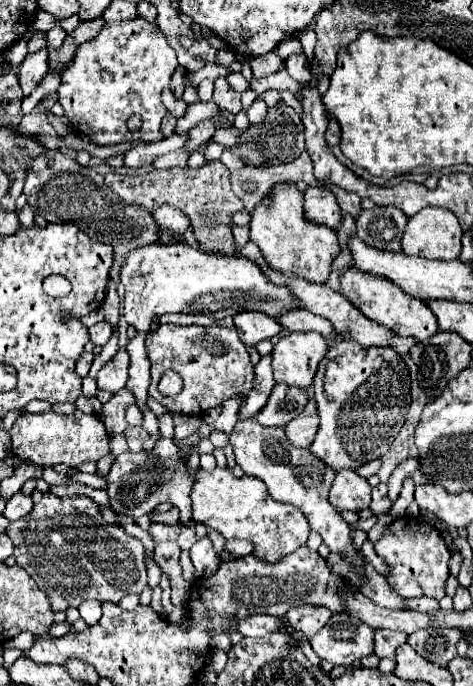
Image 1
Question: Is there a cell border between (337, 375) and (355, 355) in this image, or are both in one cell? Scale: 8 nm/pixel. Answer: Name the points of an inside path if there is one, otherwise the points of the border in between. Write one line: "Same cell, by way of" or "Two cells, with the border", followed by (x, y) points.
Same cell, by way of (350, 368)

